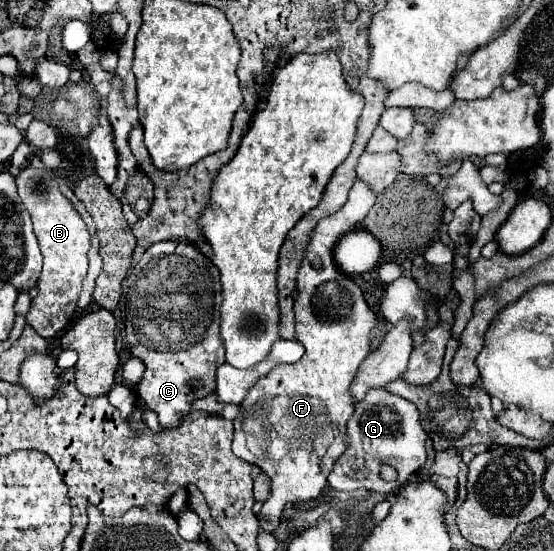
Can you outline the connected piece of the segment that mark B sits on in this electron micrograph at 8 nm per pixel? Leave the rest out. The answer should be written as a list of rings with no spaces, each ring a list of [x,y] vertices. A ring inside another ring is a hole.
[[[24,168],[16,176],[18,196],[22,198],[22,204],[30,212],[34,234],[38,238],[42,256],[44,256],[44,268],[38,280],[38,296],[32,300],[32,308],[26,314],[26,322],[44,338],[52,338],[60,334],[64,328],[68,328],[76,302],[82,290],[82,280],[88,270],[88,248],[90,248],[90,234],[80,218],[80,214],[72,208],[70,200],[58,190],[56,180],[50,176],[48,170],[36,170],[36,168]]]

